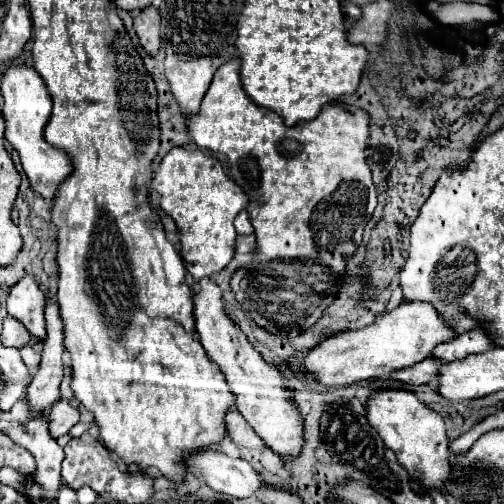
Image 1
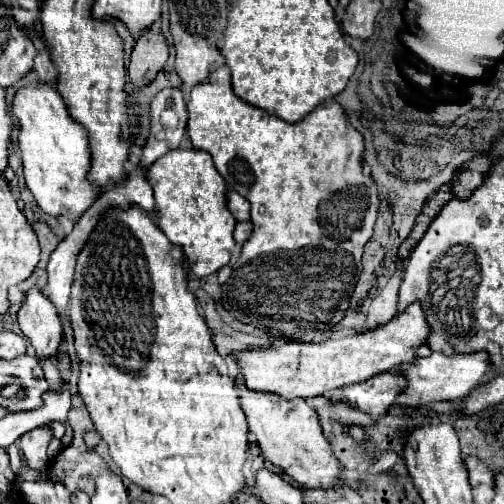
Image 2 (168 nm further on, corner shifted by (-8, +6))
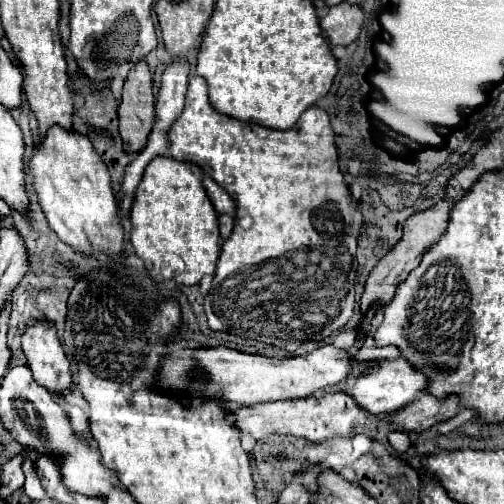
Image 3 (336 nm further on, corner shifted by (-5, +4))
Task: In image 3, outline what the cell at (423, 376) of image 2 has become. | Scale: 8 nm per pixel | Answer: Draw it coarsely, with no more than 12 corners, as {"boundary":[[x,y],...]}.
{"boundary":[[405,358],[373,360],[371,372],[335,386],[369,414],[391,416],[427,392]]}

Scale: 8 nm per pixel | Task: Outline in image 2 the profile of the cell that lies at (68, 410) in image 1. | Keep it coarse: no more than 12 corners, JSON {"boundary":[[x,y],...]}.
{"boundary":[[48,428],[32,430],[20,438],[22,460],[32,470],[48,464]]}

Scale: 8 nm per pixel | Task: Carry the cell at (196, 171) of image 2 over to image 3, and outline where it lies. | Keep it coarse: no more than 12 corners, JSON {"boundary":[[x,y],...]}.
{"boundary":[[157,156],[131,208],[155,282],[193,286],[221,250],[203,168]]}

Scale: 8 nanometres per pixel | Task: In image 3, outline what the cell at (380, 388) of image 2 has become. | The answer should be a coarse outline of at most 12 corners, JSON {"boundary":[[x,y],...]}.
{"boundary":[[343,392],[231,406],[247,453],[279,434],[349,436],[365,410]]}

